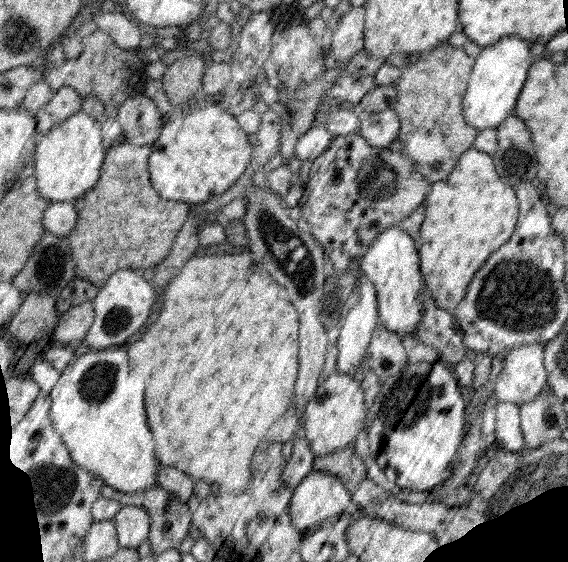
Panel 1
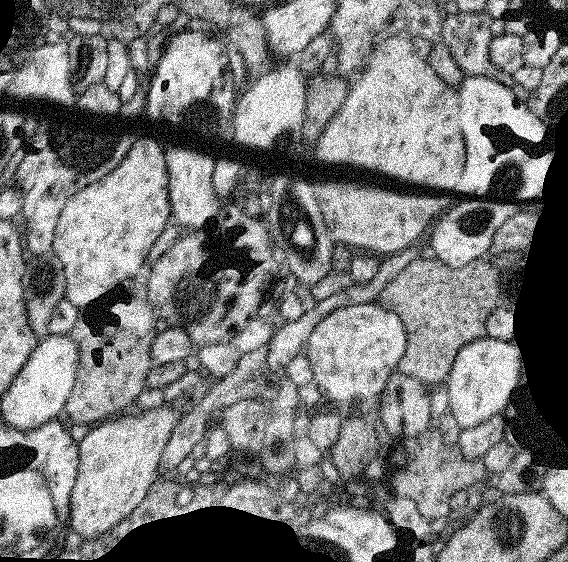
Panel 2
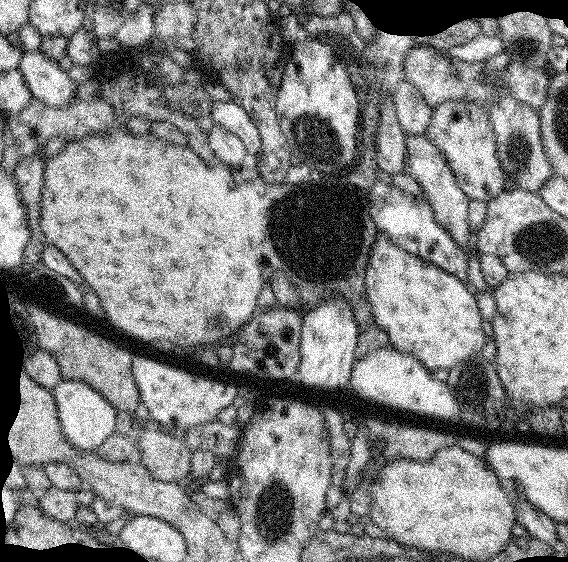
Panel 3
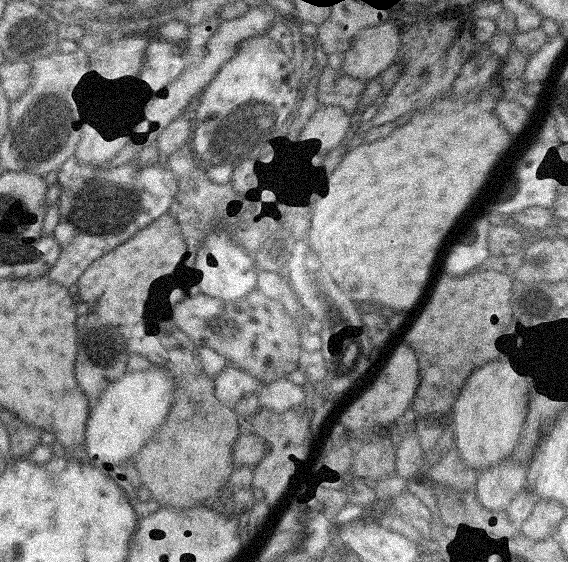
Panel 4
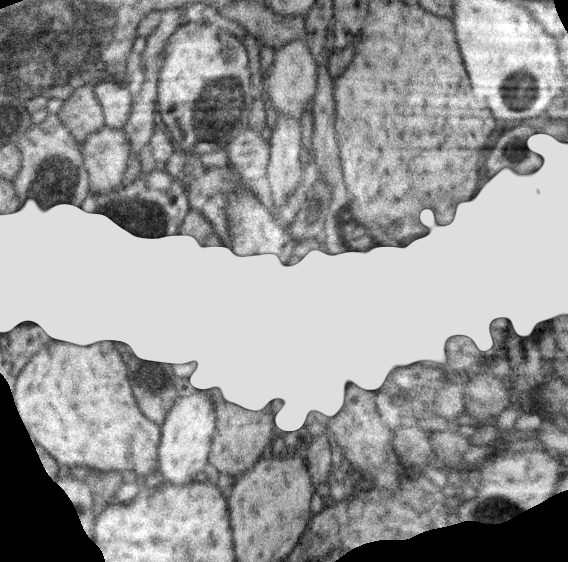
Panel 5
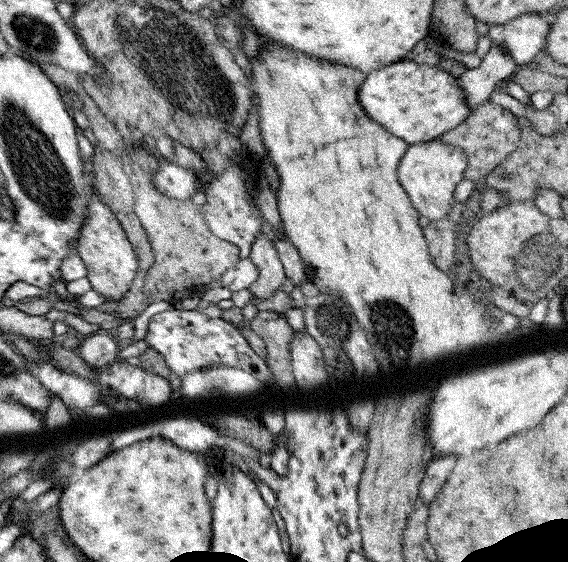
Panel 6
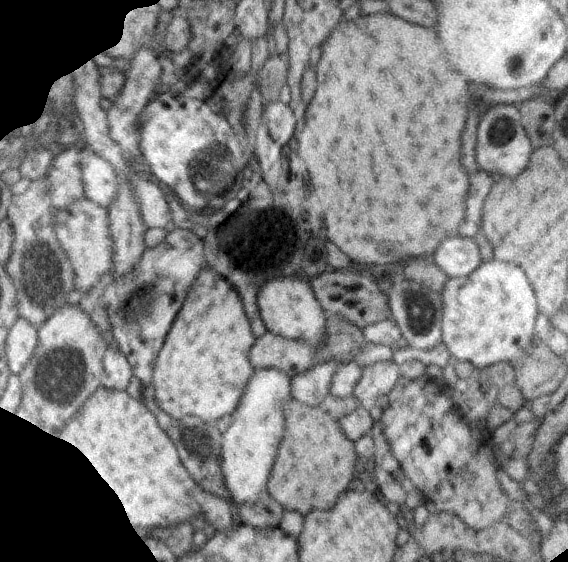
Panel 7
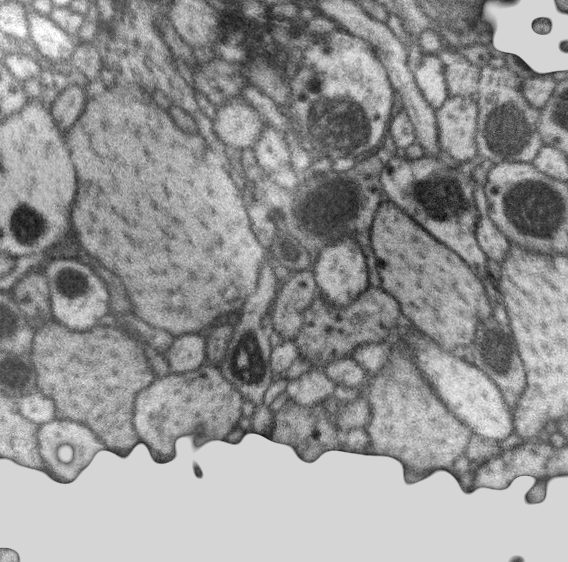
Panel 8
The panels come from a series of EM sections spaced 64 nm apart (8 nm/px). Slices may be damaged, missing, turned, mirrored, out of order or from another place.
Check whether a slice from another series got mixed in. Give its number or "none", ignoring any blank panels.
6

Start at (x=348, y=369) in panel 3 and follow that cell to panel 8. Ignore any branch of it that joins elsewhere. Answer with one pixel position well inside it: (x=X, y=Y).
(x=340, y=271)

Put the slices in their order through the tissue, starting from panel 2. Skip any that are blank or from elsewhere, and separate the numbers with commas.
2, 1, 5, 4, 8, 7, 3

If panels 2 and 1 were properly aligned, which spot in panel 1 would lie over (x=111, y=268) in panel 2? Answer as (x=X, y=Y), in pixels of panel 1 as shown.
(x=455, y=187)

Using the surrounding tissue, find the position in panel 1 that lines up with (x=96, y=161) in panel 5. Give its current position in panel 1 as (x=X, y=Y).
(x=535, y=369)

